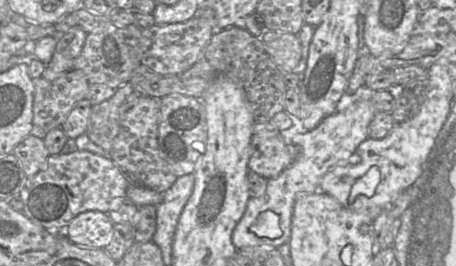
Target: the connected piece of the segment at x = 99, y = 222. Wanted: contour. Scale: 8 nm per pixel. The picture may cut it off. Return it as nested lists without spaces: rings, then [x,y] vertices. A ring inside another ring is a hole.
[[[85,211],[69,222],[64,236],[82,247],[105,249],[111,241],[113,226],[107,213]]]

